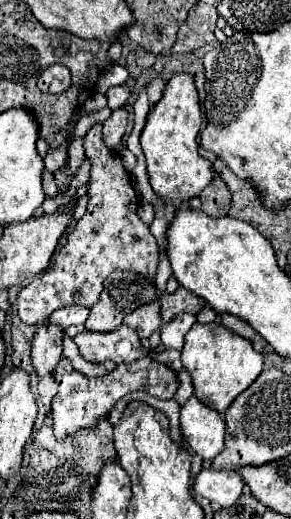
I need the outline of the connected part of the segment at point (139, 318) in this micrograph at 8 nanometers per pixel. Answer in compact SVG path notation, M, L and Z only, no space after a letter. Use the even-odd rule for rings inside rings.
M153 301L149 305L143 305L139 309L135 309L133 313L129 313L123 319L125 325L129 325L131 329L137 331L139 337L149 337L153 331L157 331L161 327L161 315L159 315L159 303Z

